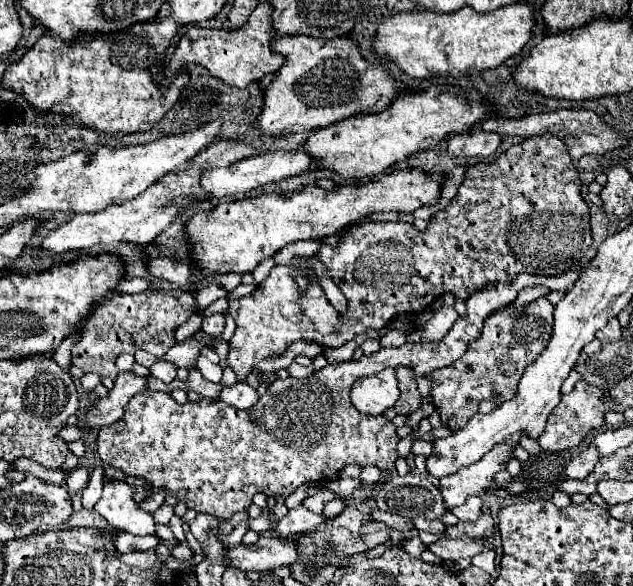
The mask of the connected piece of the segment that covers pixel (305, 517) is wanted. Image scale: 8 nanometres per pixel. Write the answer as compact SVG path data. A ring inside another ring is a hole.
M298 505L296 509L290 509L286 517L276 521L270 531L276 535L282 535L282 537L296 537L304 531L316 529L320 525L320 519L322 519L322 515L316 515L316 513L308 511L306 507Z

